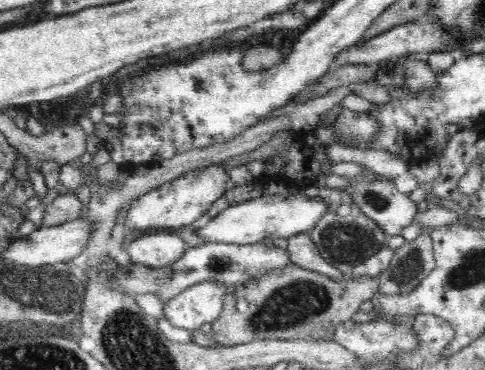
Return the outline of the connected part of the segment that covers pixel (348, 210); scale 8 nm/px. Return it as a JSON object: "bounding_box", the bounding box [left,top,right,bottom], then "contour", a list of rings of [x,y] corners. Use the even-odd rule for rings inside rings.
{"bounding_box":[310,188,384,271],"contour":[[[318,188],[320,198],[327,202],[327,213],[311,228],[310,236],[314,241],[322,258],[335,267],[349,271],[370,256],[374,256],[384,246],[384,229],[370,217],[362,213],[362,209],[354,201],[352,196],[340,189]]]}

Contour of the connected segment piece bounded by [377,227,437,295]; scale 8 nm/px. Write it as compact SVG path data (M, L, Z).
M421 229L415 240L405 242L398 250L393 251L390 266L377 278L377 292L380 294L412 292L435 269L437 262L430 229Z

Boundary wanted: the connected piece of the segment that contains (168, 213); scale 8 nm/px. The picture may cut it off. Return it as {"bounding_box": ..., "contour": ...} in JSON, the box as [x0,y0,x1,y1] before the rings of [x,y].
{"bounding_box":[125,164,231,230],"contour":[[[221,164],[206,166],[201,170],[192,170],[176,181],[164,183],[154,190],[150,190],[131,202],[127,209],[125,218],[125,230],[150,230],[150,229],[169,229],[182,228],[187,224],[196,222],[211,204],[224,196],[224,193],[231,187],[230,178],[227,176],[226,169]]]}

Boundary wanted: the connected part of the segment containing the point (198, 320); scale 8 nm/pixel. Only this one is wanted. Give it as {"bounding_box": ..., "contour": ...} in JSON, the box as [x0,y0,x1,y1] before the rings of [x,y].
{"bounding_box":[164,280,226,333],"contour":[[[216,280],[189,286],[164,305],[165,318],[172,326],[190,333],[199,330],[220,316],[226,290],[226,286]]]}

